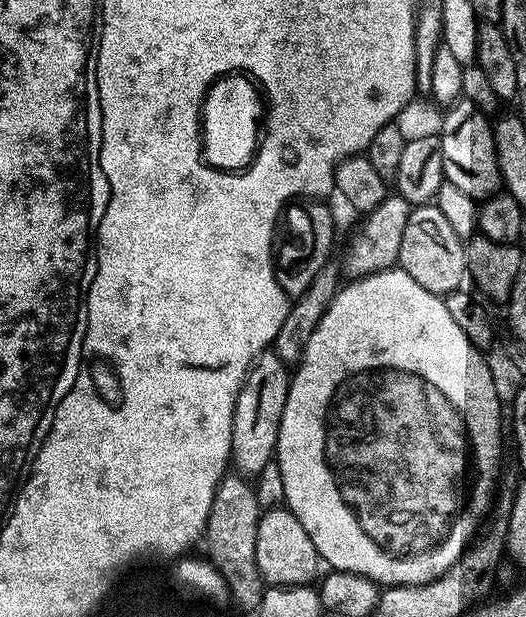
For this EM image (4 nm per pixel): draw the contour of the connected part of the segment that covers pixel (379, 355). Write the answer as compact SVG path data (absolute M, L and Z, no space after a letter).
M399 266L376 272L370 276L350 279L348 283L337 289L331 306L327 306L323 318L319 318L319 326L315 326L315 334L311 334L311 338L307 342L305 356L301 359L301 363L296 365L289 381L287 406L283 406L283 422L279 426L277 455L275 457L283 476L284 507L289 508L291 514L295 514L295 518L299 518L299 523L303 526L303 530L307 530L311 542L315 542L315 550L318 556L332 571L359 574L363 578L373 580L379 586L396 586L398 584L419 586L447 574L447 570L451 570L451 566L455 566L457 559L473 543L483 521L490 515L491 509L494 507L495 491L493 492L493 487L497 484L497 467L501 464L501 400L497 397L497 384L493 381L493 372L489 369L488 362L481 356L484 355L467 338L467 334L463 334L463 330L459 330L459 325L451 319L451 314L447 311L444 299L423 290L423 286L419 286L419 282L415 282L415 278L411 278L411 274L407 274Z

